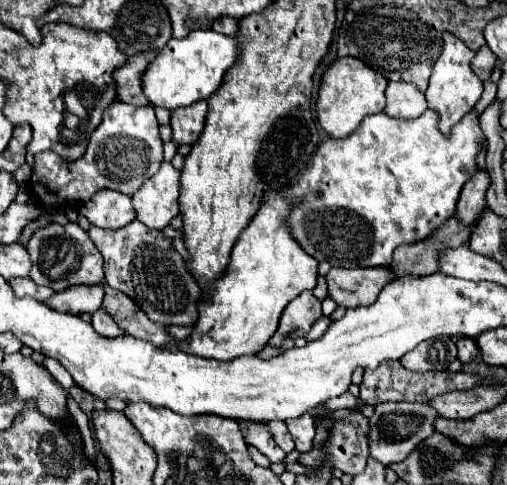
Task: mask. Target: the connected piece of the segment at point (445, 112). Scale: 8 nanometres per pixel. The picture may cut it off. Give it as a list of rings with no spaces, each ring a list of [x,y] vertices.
[[[444,33],[444,47],[442,47],[442,55],[438,57],[434,69],[432,69],[432,77],[430,77],[430,85],[426,89],[426,101],[428,101],[428,109],[436,111],[440,121],[438,121],[438,131],[448,137],[450,135],[450,127],[456,125],[466,113],[470,113],[474,109],[474,105],[478,103],[480,95],[482,95],[482,81],[476,77],[476,73],[470,67],[474,53],[462,43],[458,41],[454,35]]]

